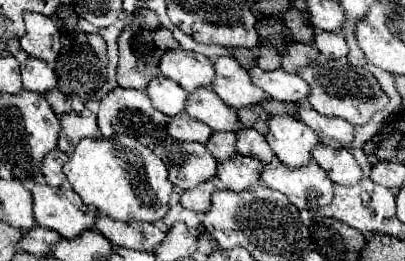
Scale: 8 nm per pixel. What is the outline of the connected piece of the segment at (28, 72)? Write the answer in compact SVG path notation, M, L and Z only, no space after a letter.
M37 58L27 60L27 64L21 68L21 76L23 76L23 88L29 92L47 94L57 88L55 72Z

